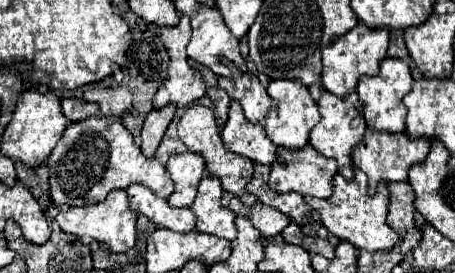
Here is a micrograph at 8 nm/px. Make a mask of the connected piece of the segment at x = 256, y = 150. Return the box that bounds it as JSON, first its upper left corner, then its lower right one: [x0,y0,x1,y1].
[221,101,279,167]

